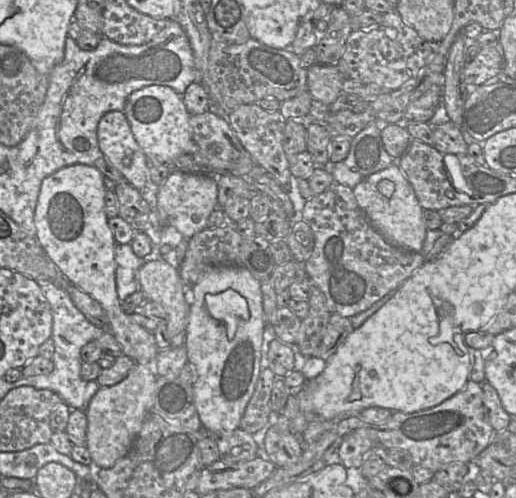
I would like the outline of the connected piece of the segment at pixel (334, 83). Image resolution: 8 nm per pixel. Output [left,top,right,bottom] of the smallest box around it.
[307,64,344,108]

